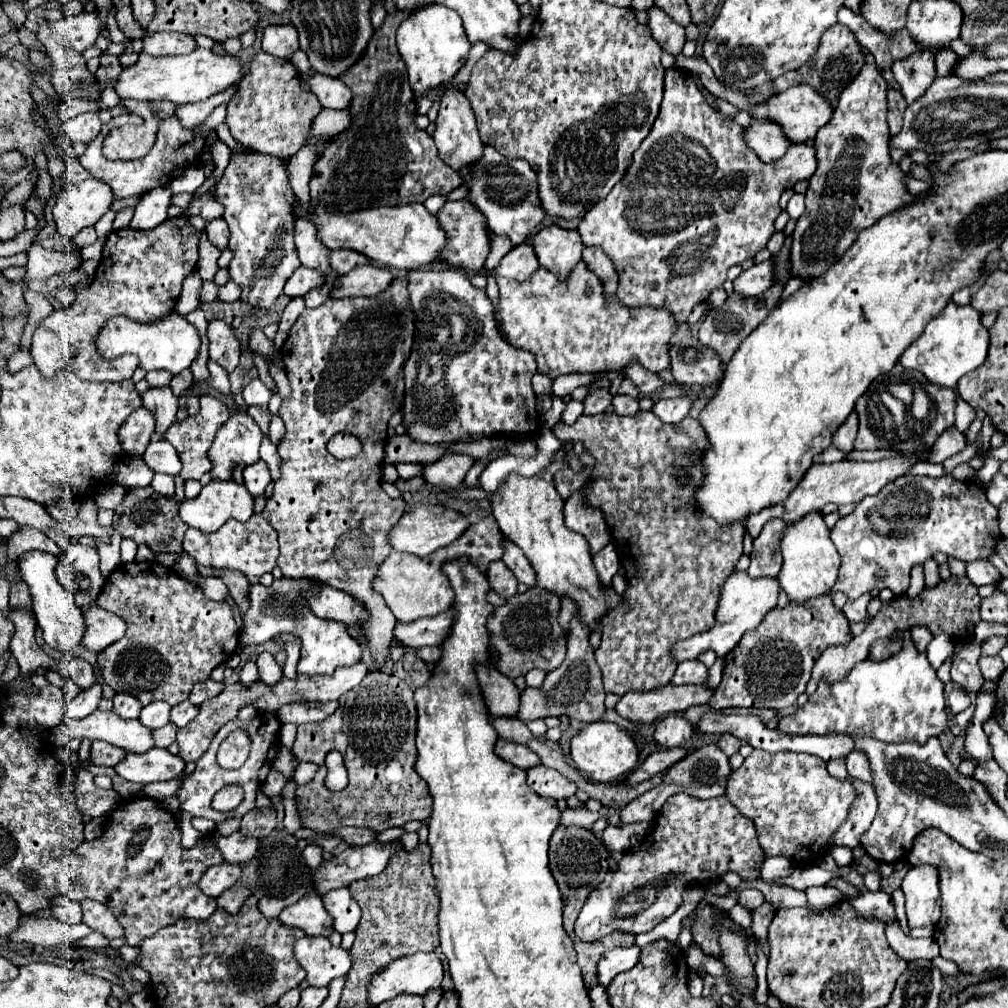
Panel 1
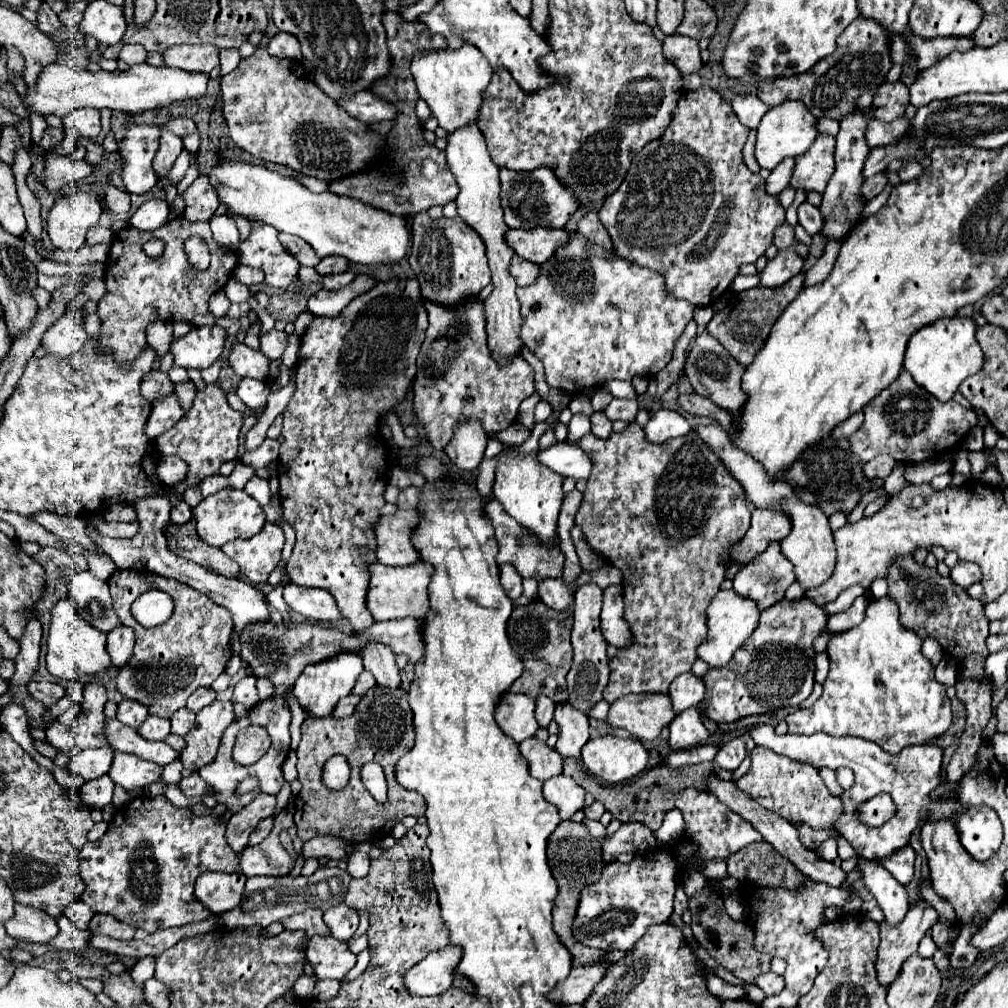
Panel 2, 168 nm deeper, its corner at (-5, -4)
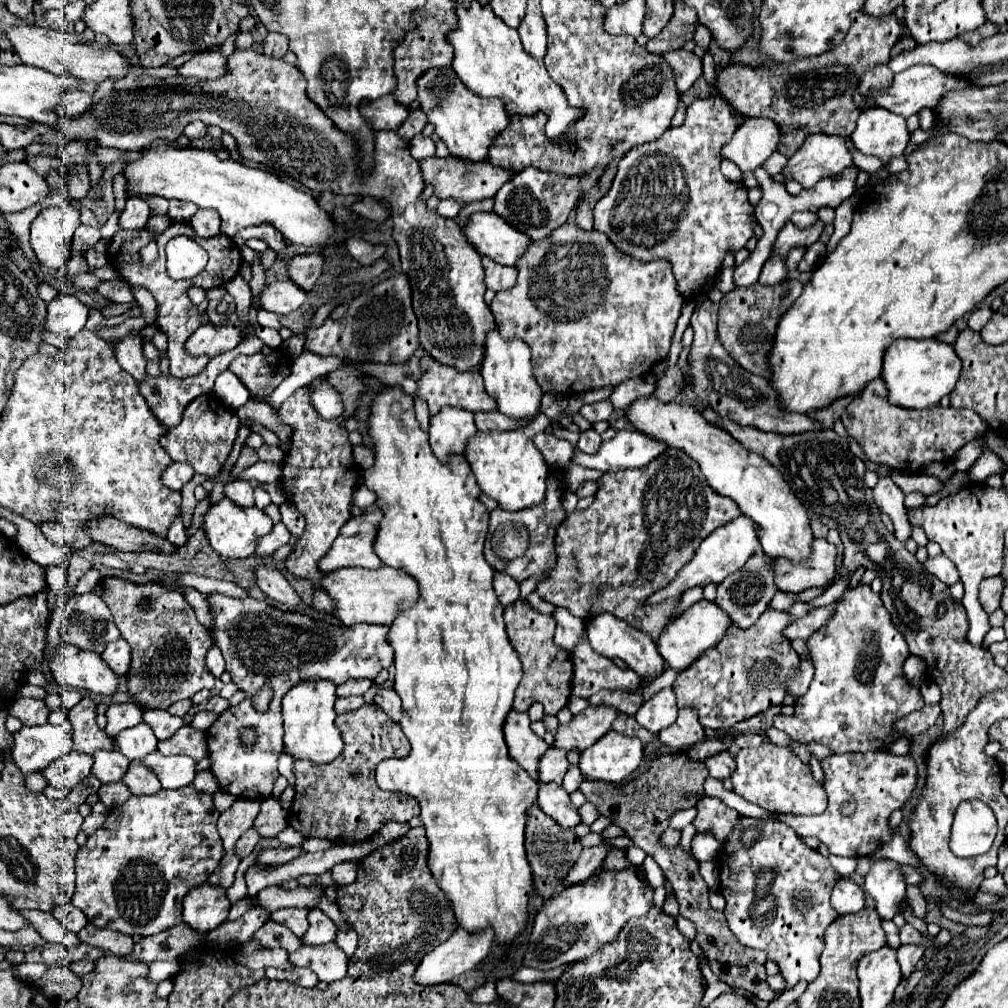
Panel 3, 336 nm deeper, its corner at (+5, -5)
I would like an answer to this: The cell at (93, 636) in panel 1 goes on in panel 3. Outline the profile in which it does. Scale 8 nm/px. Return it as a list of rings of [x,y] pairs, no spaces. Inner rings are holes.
[[[120,638],[114,644],[108,644],[108,648],[104,650],[102,658],[108,662],[108,666],[116,674],[124,676],[128,672],[128,668],[130,668],[130,646],[128,646],[128,642]]]

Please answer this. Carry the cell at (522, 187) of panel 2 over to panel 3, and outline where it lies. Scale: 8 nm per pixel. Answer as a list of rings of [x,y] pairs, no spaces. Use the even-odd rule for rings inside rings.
[[[596,166],[586,176],[574,178],[574,176],[552,174],[536,168],[524,168],[516,172],[516,176],[508,184],[504,184],[504,188],[500,188],[500,192],[494,198],[494,212],[500,214],[512,228],[526,234],[530,240],[540,240],[548,236],[552,230],[566,224],[580,194],[590,190],[604,174],[604,170],[606,166]]]

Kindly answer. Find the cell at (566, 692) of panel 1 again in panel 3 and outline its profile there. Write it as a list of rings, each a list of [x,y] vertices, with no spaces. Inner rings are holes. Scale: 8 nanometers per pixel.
[[[584,636],[584,644],[580,644],[580,648],[576,648],[576,656],[572,658],[574,664],[574,676],[572,676],[572,694],[580,696],[580,698],[590,698],[592,694],[600,692],[600,690],[628,690],[632,688],[632,692],[640,686],[640,676],[636,672],[632,672],[630,668],[620,670],[618,666],[614,666],[614,662],[610,658],[604,658],[600,654],[596,654],[592,650],[592,646],[588,644],[586,636]]]

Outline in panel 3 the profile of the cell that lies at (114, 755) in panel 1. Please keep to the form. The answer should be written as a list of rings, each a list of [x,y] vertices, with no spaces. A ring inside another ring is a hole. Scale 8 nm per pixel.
[[[72,750],[60,756],[60,760],[54,760],[48,768],[44,768],[42,776],[50,786],[70,792],[80,780],[84,780],[90,774],[90,768],[92,756]]]

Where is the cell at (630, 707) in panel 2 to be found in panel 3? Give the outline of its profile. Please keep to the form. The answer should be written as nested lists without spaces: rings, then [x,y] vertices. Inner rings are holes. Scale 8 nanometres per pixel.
[[[588,706],[568,724],[558,726],[558,732],[554,736],[554,748],[582,752],[612,728],[614,718],[616,718],[614,708]]]

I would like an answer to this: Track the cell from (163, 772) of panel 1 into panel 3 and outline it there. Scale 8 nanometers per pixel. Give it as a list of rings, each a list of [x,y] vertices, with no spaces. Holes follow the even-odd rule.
[[[96,750],[94,752],[94,764],[92,764],[92,776],[96,776],[102,784],[108,782],[120,782],[120,776],[124,776],[128,768],[128,758],[120,754],[118,750]]]

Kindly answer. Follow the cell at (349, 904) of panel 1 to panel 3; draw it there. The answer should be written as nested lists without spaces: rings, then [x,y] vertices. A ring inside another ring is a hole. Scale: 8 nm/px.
[[[310,910],[308,912],[308,930],[306,934],[300,938],[302,944],[310,944],[310,946],[318,946],[318,944],[326,944],[332,942],[336,936],[336,926],[334,922],[320,910]]]

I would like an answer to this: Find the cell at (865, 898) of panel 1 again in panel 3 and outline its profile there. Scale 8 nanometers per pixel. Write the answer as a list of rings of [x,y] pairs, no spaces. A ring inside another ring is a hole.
[[[740,816],[738,826],[740,828],[760,826],[764,828],[764,836],[752,848],[740,848],[740,832],[736,832],[736,838],[730,834],[722,848],[718,866],[720,866],[720,892],[726,898],[726,922],[732,934],[744,946],[764,950],[768,958],[778,964],[780,974],[786,978],[786,988],[792,988],[800,980],[812,982],[820,972],[818,960],[824,950],[824,930],[838,916],[830,906],[830,894],[840,876],[832,868],[828,858],[824,858],[818,850],[808,848],[786,824]]]

